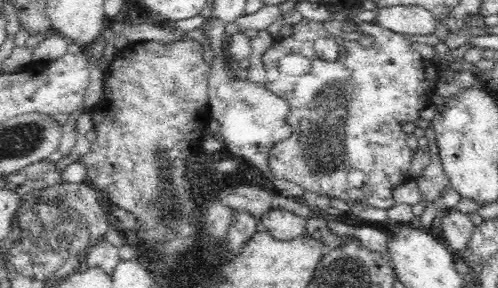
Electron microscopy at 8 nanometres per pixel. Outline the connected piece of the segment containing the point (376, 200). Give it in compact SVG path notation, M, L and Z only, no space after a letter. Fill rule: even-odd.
M302 20L299 24L294 26L292 29L292 35L288 37L280 38L274 41L272 46L266 50L265 56L262 57L264 62L266 77L263 86L270 90L274 95L285 99L290 106L290 111L286 115L286 123L292 128L292 135L288 139L284 139L284 142L276 143L270 151L268 151L268 163L271 174L276 179L286 179L286 181L292 181L292 183L298 184L303 187L307 192L321 193L328 197L336 197L342 199L342 201L350 202L364 202L364 204L372 205L378 209L390 209L395 203L391 195L393 189L401 184L403 181L409 179L410 164L414 155L414 151L408 147L406 143L407 134L403 131L403 123L414 123L420 118L422 109L426 109L430 103L434 100L434 87L436 81L438 81L438 67L430 60L423 59L414 48L411 43L405 39L405 35L394 33L385 29L384 27L378 26L374 22L361 23L353 26L355 31L364 35L369 35L376 38L375 45L370 48L364 48L359 45L357 41L344 41L339 37L334 37L337 44L339 45L339 57L336 57L336 61L323 61L320 57L317 57L313 47L314 42L319 38L326 36L331 37L321 24L317 24L316 21ZM292 55L300 55L308 59L308 69L304 69L302 75L286 75L284 69L280 69L280 61L284 61L284 57L292 57Z

